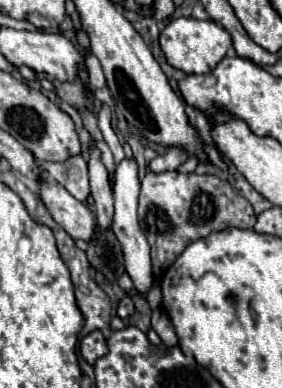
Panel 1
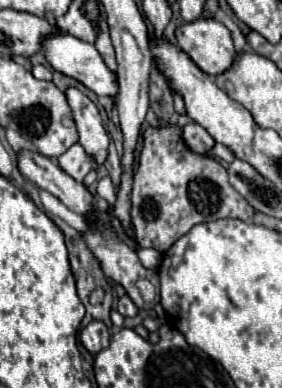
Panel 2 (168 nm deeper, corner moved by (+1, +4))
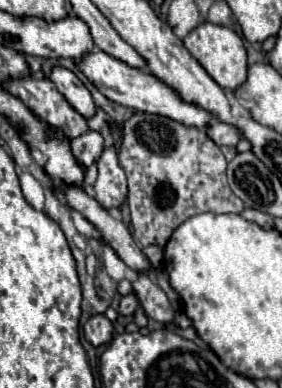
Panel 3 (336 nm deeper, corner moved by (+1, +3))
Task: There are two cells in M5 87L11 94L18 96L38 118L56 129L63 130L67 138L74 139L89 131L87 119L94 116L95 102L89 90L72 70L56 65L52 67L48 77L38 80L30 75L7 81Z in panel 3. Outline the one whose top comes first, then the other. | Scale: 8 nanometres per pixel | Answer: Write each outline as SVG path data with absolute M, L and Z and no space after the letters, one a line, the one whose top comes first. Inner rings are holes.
M56 65L52 67L47 78L84 118L90 119L94 116L96 106L92 95L72 70Z
M30 75L7 81L5 87L11 94L18 96L38 118L63 130L67 138L74 139L89 131L87 119L69 104L49 78L38 80Z

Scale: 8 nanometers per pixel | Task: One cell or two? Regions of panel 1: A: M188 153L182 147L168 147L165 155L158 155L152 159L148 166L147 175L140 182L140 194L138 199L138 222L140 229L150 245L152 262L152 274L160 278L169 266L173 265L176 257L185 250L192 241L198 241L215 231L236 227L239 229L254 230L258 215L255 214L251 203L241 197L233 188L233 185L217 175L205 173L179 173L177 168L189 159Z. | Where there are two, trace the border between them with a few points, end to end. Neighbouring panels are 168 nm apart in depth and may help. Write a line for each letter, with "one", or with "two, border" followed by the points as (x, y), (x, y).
A: two, border (148, 170), (153, 172), (176, 170)

